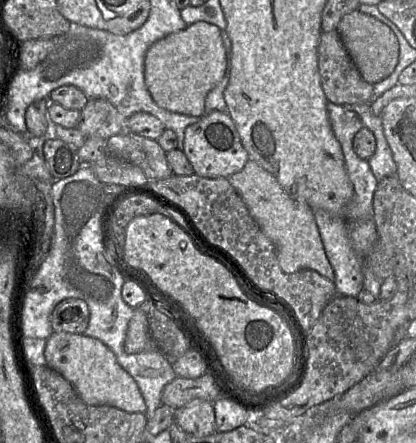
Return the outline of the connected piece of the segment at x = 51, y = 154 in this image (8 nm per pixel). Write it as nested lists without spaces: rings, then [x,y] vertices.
[[[46,138],[43,155],[47,167],[55,180],[72,176],[81,168],[78,148],[58,138]]]

